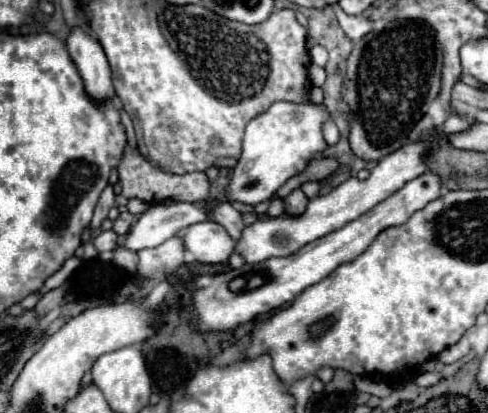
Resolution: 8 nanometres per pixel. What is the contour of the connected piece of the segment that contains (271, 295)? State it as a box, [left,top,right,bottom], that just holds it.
[193,173,443,331]

